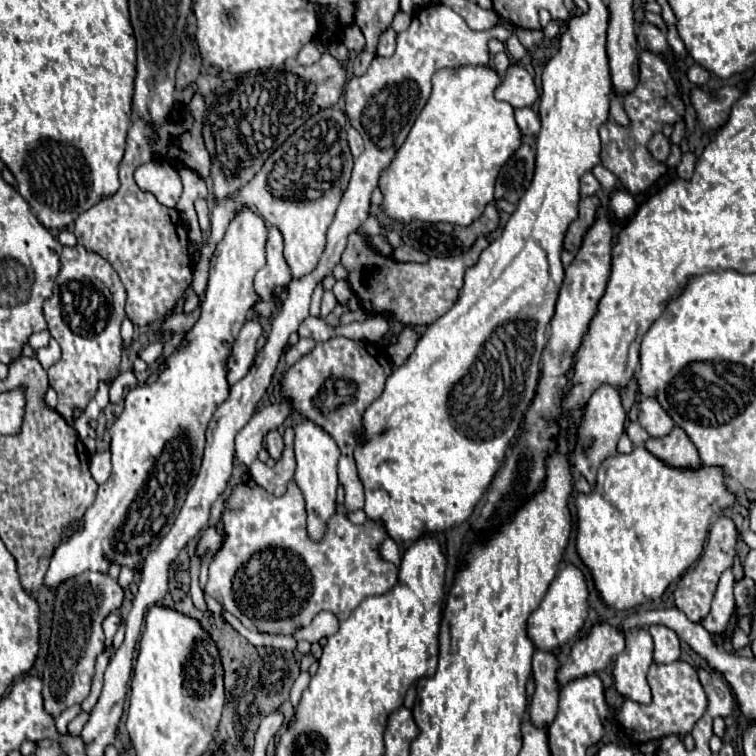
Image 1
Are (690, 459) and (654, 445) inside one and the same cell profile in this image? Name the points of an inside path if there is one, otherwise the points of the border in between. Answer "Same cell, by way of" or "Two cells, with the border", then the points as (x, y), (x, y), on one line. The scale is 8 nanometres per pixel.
Same cell, by way of (674, 460)

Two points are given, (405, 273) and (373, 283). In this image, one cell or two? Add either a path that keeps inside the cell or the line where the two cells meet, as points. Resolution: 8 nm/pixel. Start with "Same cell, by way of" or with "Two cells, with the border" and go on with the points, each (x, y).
Same cell, by way of (389, 271)

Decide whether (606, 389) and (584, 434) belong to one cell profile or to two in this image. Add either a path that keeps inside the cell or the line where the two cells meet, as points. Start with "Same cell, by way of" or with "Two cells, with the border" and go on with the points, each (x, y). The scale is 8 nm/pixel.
Same cell, by way of (590, 409)

